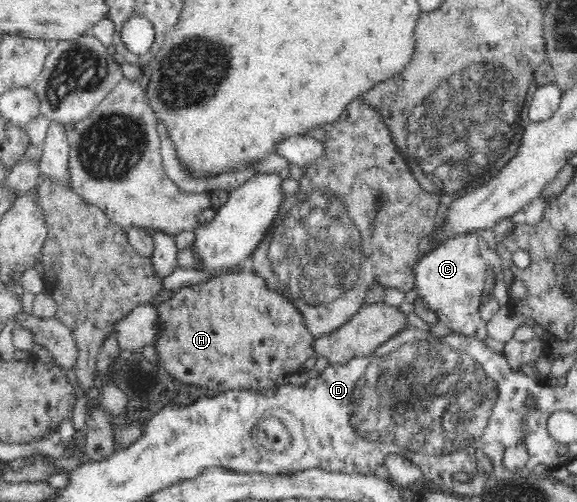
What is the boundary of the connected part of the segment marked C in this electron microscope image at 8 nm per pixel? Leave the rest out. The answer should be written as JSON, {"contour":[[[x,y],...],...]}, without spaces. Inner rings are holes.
{"contour":[[[475,233],[459,234],[424,249],[418,261],[413,263],[414,286],[418,297],[430,308],[440,323],[454,334],[464,334],[484,340],[487,323],[480,315],[480,299],[486,283],[488,261],[494,253],[484,239]]]}

